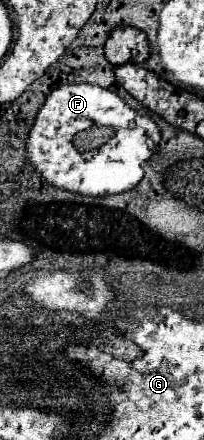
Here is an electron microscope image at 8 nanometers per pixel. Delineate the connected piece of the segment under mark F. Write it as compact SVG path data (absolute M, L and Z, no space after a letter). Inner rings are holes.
M65 84L55 88L39 108L25 142L25 154L27 164L31 164L47 184L85 196L107 196L137 186L143 178L141 164L149 160L157 142L157 124L149 116L129 108L117 94L93 84ZM83 128L89 129L79 132ZM75 147L81 152L91 152L81 154Z

